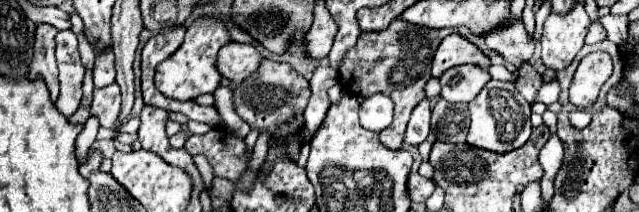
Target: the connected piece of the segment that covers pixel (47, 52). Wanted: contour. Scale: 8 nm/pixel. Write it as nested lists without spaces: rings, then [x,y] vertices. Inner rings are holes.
[[[41,23],[35,31],[35,49],[33,49],[33,63],[29,65],[29,75],[35,79],[37,75],[43,77],[47,89],[51,93],[51,101],[59,95],[59,81],[57,81],[57,63],[55,63],[55,35],[57,27]]]

